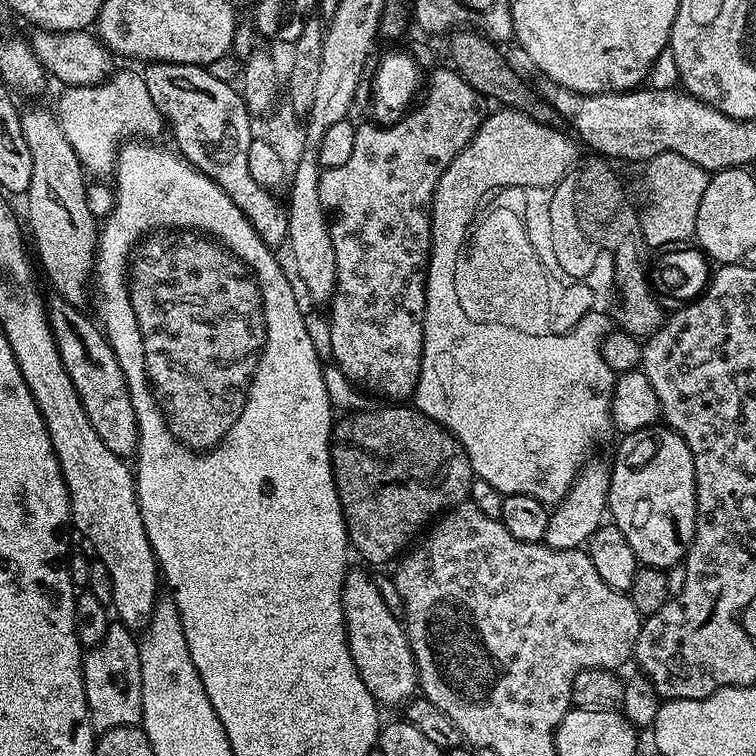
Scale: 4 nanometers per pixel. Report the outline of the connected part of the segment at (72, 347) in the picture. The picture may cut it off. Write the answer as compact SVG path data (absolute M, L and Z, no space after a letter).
M57 295L51 299L46 307L54 342L58 346L62 366L66 366L66 374L70 374L70 382L74 382L74 390L78 390L78 398L86 410L86 418L90 418L90 426L98 430L98 438L102 438L102 442L106 442L106 447L114 450L114 454L131 457L138 442L134 402L130 398L122 366L104 335L103 327L91 315L88 317L83 307L66 302Z

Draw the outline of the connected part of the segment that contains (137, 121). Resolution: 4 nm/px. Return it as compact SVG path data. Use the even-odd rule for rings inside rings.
M113 71L108 79L100 84L82 85L77 88L71 86L63 89L60 96L60 108L55 109L60 119L62 134L66 134L70 146L74 146L74 154L78 154L78 162L84 167L85 173L92 178L108 178L115 173L116 159L125 142L133 138L156 138L162 128L162 117L154 102L150 98L150 90L146 90L143 75L137 72Z

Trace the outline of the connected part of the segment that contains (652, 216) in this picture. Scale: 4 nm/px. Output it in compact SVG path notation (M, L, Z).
M660 152L647 161L646 206L641 207L641 230L649 247L663 248L667 244L689 241L696 232L698 207L706 192L709 173L697 163L673 152Z

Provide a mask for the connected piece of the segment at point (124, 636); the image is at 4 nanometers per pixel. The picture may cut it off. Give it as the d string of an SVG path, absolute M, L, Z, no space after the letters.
M119 622L109 623L106 638L87 649L84 658L84 689L92 715L92 731L99 734L118 726L139 725L142 714L142 666L140 645L133 629Z

